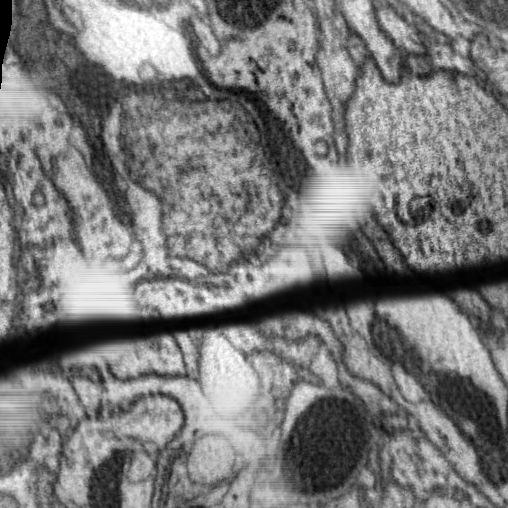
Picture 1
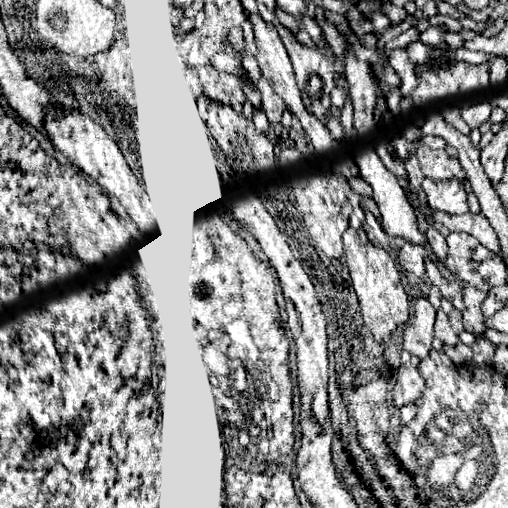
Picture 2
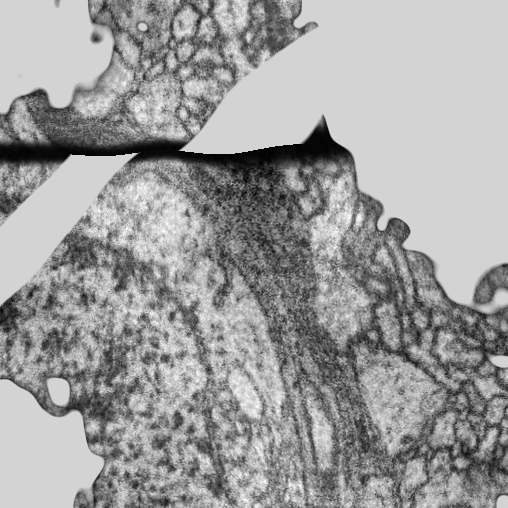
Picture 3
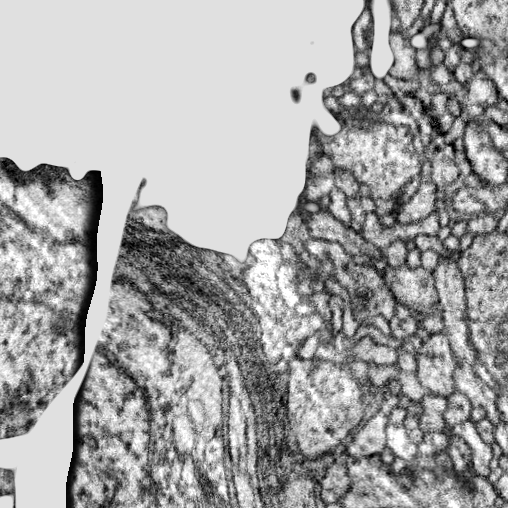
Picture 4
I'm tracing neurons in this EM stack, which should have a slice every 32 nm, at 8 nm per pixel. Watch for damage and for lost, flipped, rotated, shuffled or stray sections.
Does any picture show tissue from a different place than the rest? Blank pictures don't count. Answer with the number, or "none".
1

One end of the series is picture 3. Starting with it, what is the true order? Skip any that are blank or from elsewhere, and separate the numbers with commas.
3, 4, 2

